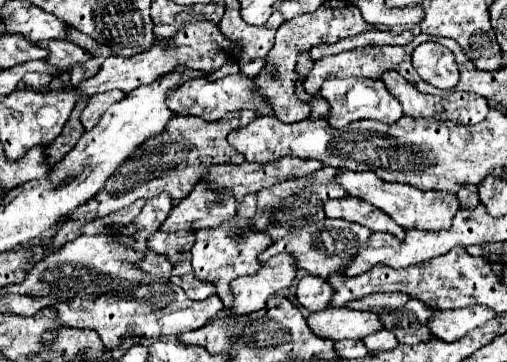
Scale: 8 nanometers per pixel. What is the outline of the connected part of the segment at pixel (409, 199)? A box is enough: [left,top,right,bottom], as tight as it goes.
[337,170,459,230]

